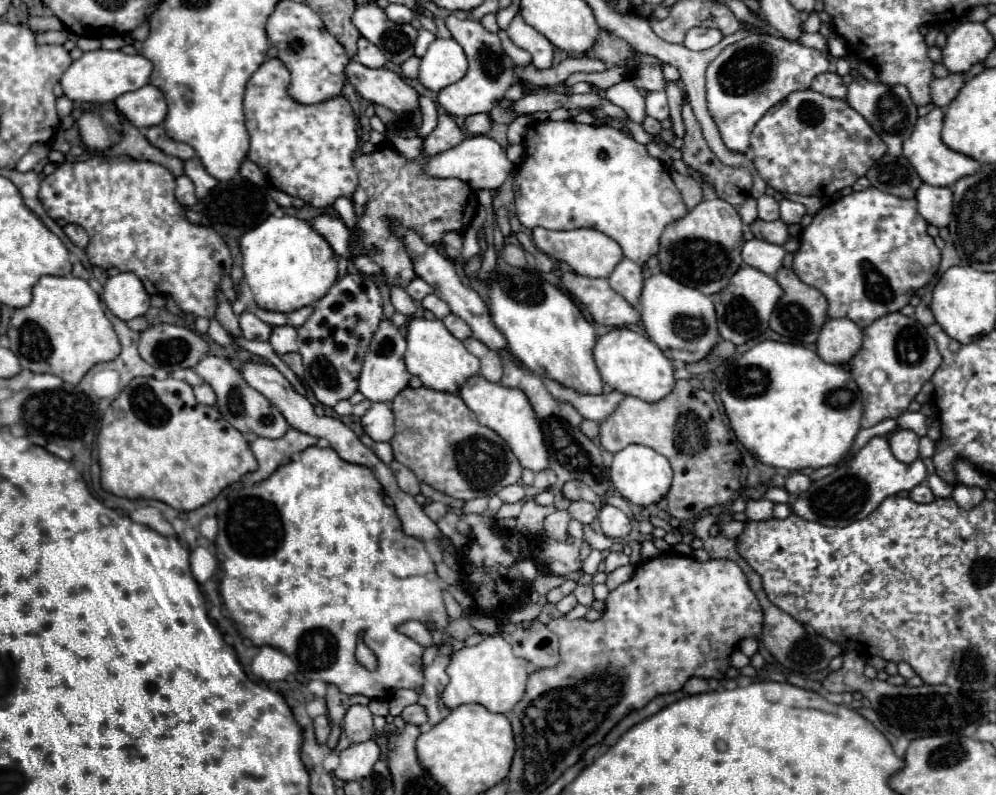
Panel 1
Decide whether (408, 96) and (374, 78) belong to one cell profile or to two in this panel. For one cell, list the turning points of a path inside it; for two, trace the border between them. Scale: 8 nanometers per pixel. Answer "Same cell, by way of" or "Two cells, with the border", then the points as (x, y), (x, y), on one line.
Same cell, by way of (389, 87)

